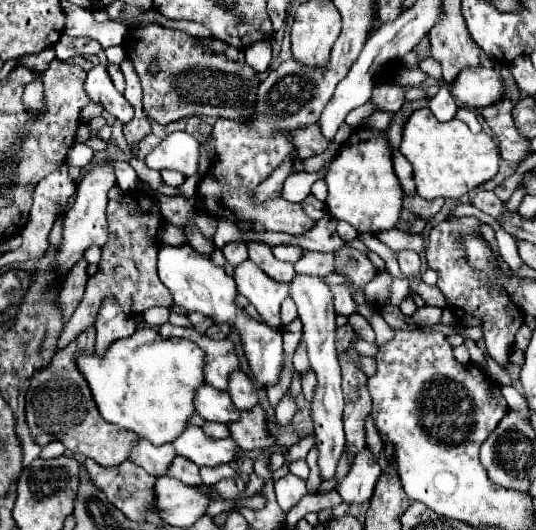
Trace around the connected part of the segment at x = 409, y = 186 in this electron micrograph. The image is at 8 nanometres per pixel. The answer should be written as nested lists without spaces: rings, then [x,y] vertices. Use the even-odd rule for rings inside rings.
[[[393,152],[393,156],[395,156],[395,174],[397,174],[403,190],[413,192],[415,190],[415,180],[413,180],[413,168],[411,168],[409,160],[401,152]]]

